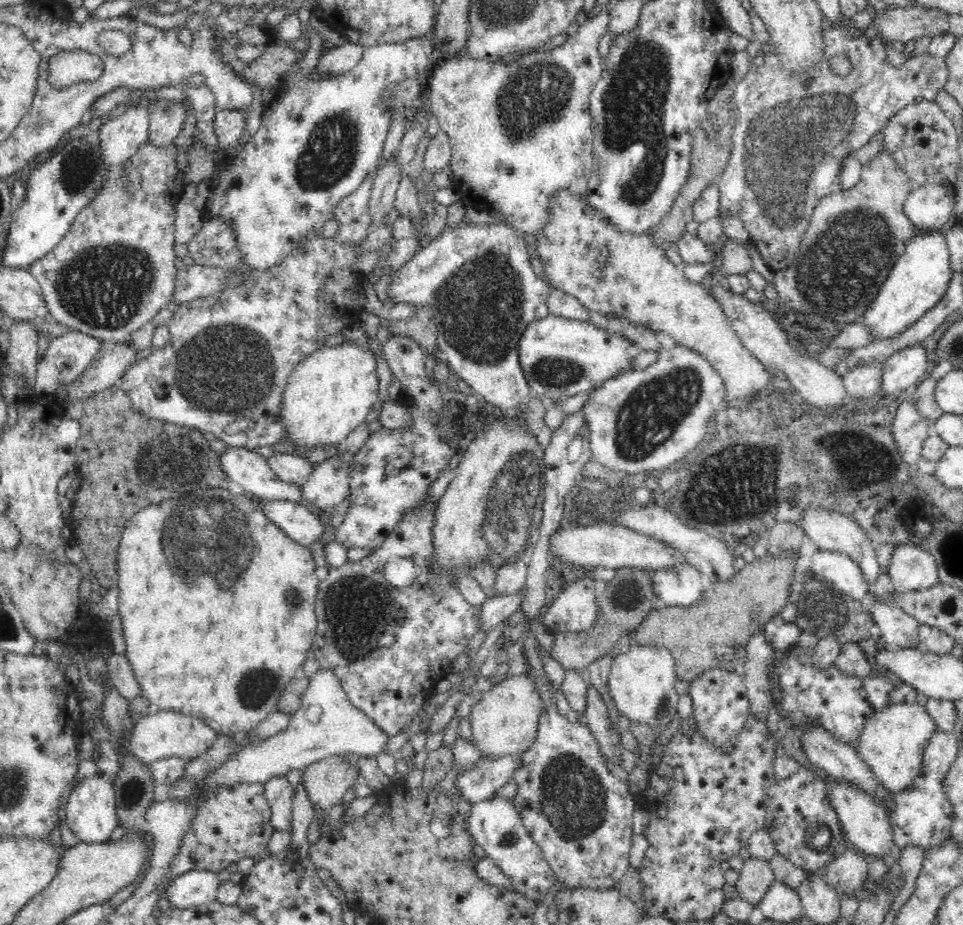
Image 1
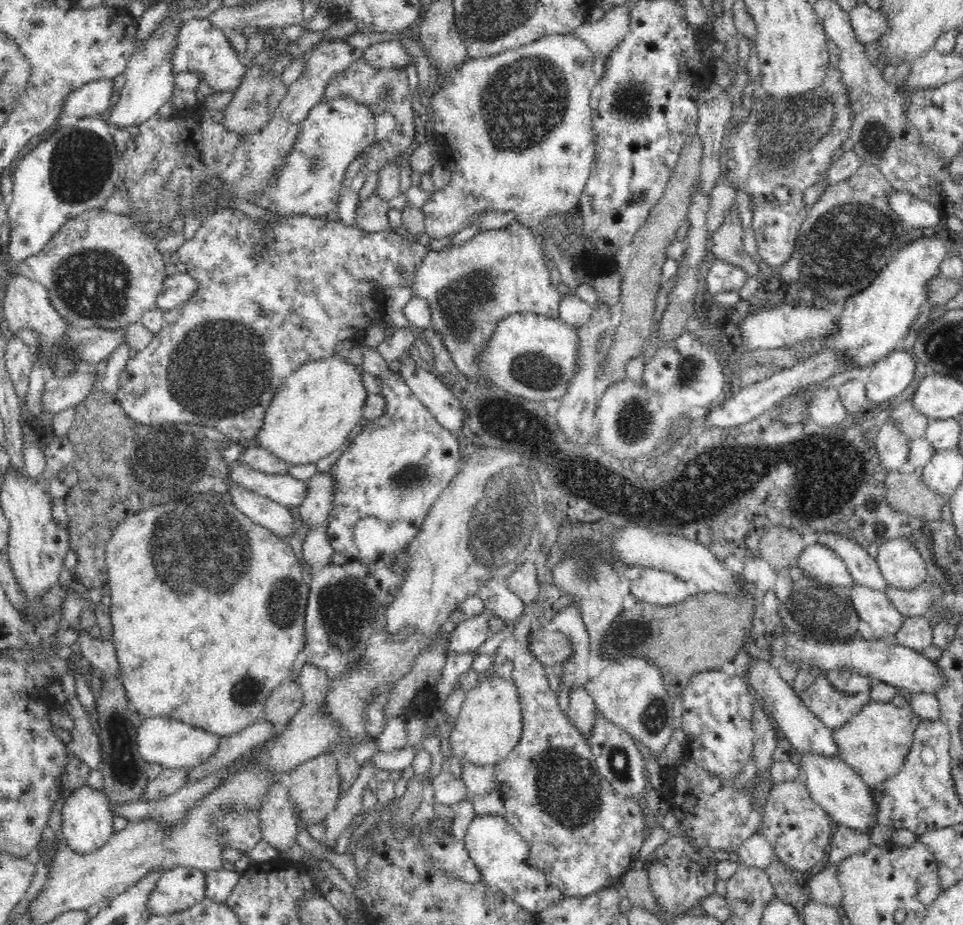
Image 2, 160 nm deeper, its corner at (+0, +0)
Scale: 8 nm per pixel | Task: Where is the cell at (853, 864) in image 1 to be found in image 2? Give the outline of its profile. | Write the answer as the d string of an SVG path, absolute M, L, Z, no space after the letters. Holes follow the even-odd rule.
M838 864L826 866L809 880L809 899L818 904L838 907L841 904L843 890L838 880Z

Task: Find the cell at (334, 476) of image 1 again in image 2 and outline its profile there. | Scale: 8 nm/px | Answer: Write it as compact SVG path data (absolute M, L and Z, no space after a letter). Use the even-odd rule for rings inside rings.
M330 472L315 474L309 481L306 499L295 511L300 525L304 524L311 531L327 522L336 485Z

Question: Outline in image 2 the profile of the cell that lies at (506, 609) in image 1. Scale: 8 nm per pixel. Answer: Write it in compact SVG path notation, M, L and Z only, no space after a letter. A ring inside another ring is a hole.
M485 608L484 612L478 616L464 618L451 632L447 652L449 654L464 654L464 652L477 650L482 643L485 643L493 635L488 627L490 616L495 616L495 614Z

